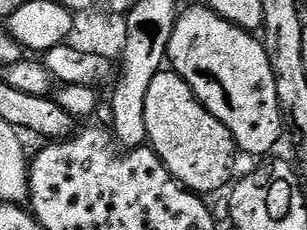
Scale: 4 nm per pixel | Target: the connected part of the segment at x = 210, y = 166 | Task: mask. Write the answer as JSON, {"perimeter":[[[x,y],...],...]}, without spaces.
{"perimeter":[[[163,71],[156,75],[156,79],[152,79],[152,84],[148,86],[148,99],[144,99],[144,123],[148,127],[149,148],[158,154],[164,167],[178,180],[178,184],[199,195],[214,193],[222,188],[225,190],[231,184],[230,172],[234,169],[234,153],[236,154],[234,136],[228,131],[228,127],[224,127],[224,123],[220,123],[220,119],[213,117],[199,103],[192,87],[184,83],[179,73]]]}

